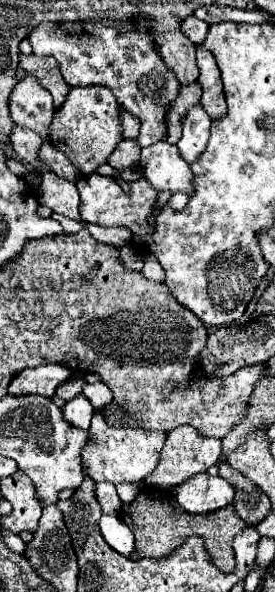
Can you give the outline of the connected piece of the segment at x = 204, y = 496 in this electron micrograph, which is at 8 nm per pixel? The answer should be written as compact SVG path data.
M200 473L176 487L176 499L184 511L210 513L234 501L234 487L222 477Z

